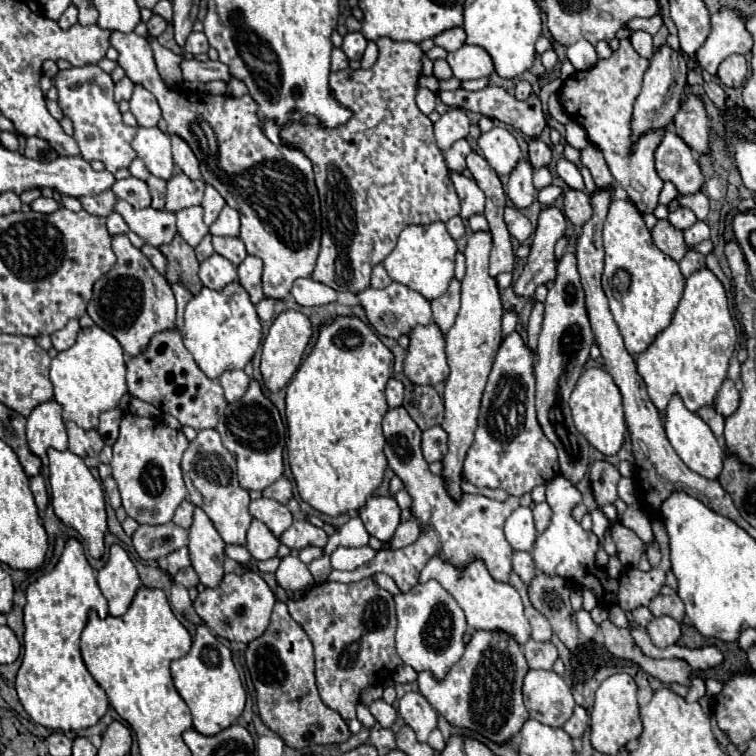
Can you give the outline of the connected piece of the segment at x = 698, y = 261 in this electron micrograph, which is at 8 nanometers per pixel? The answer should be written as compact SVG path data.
M689 250L689 252L685 254L685 258L679 262L679 266L681 266L683 276L689 278L689 274L693 274L695 270L699 270L699 268L705 266L705 256L699 254L699 252L695 252L695 250Z

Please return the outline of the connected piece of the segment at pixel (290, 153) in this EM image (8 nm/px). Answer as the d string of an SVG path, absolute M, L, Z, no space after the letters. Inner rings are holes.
M113 32L111 46L119 52L117 64L127 76L145 86L159 102L167 132L183 138L201 164L201 178L211 184L225 202L241 216L241 234L247 254L263 260L263 294L265 298L285 300L297 278L309 278L321 244L319 196L313 182L309 158L295 148L275 146L261 132L257 122L257 104L249 94L235 98L231 94L213 96L209 92L187 96L165 88L153 62L149 40L129 32Z

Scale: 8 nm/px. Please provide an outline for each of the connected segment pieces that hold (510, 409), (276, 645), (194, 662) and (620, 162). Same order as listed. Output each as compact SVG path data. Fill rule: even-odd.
M517 330L503 338L483 392L475 442L463 464L465 480L477 488L501 488L511 496L523 496L561 474L557 448L549 442L535 416L533 360L533 350Z
M275 602L271 622L263 636L247 644L245 660L257 690L259 716L263 724L277 732L289 748L305 748L309 744L339 744L351 736L345 720L323 704L315 686L313 646L305 630L289 616L283 602Z
M197 624L197 634L191 650L183 658L171 662L171 676L179 696L185 700L193 714L193 728L199 734L215 736L235 724L241 716L247 694L235 670L231 652L217 640L217 636L205 624Z
M621 40L621 46L617 52L613 52L609 58L599 60L591 70L575 72L571 78L565 80L559 98L571 120L579 122L589 136L589 142L595 144L617 180L619 186L627 192L629 200L637 206L641 214L653 212L659 204L659 192L663 190L663 180L655 172L653 164L653 152L657 144L663 138L663 130L649 132L641 136L637 142L629 140L631 130L631 114L633 114L633 102L639 94L639 86L643 80L643 74L649 70L649 60L641 58L629 40Z

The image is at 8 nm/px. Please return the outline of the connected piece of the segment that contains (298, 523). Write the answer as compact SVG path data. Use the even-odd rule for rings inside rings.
M295 518L293 524L283 532L283 536L279 538L285 546L289 548L305 548L305 546L317 546L317 548L325 548L327 544L327 534L313 526L309 520L303 518Z

